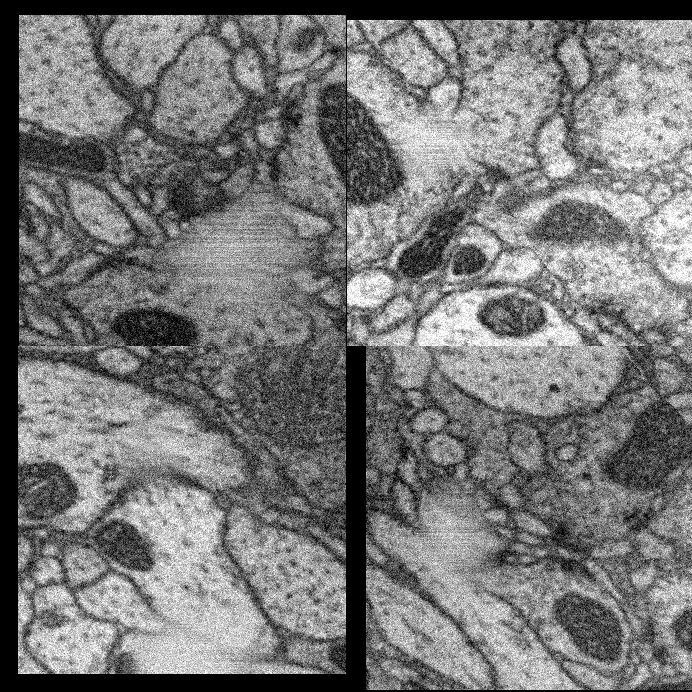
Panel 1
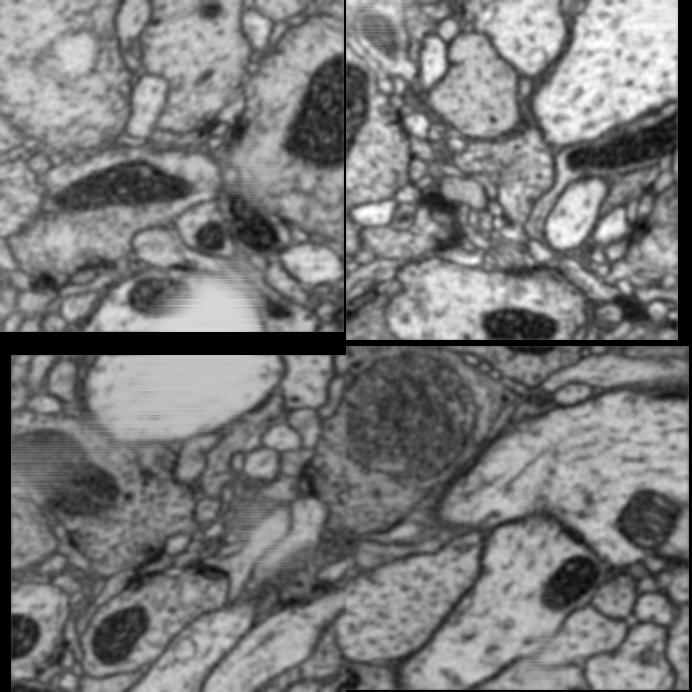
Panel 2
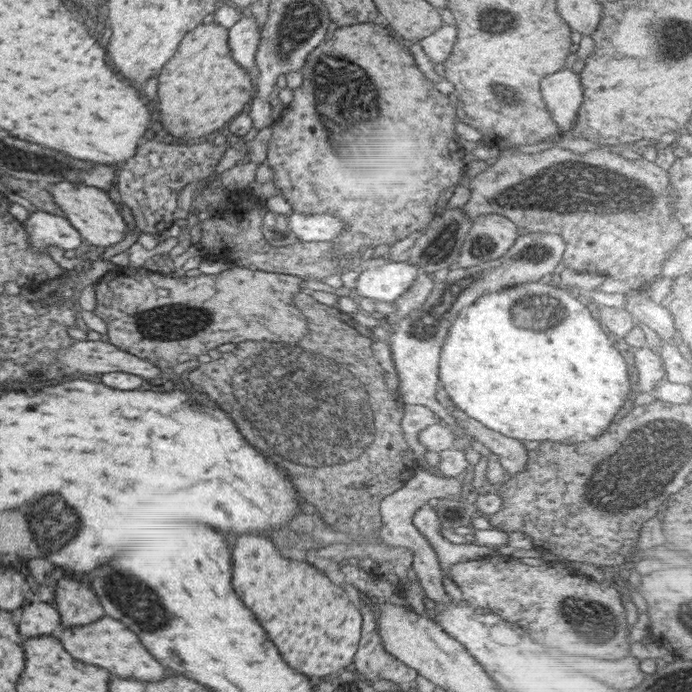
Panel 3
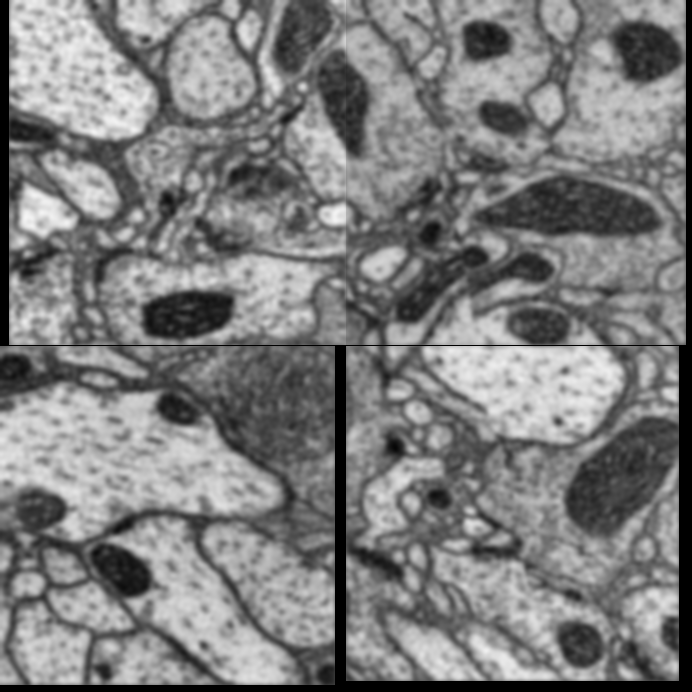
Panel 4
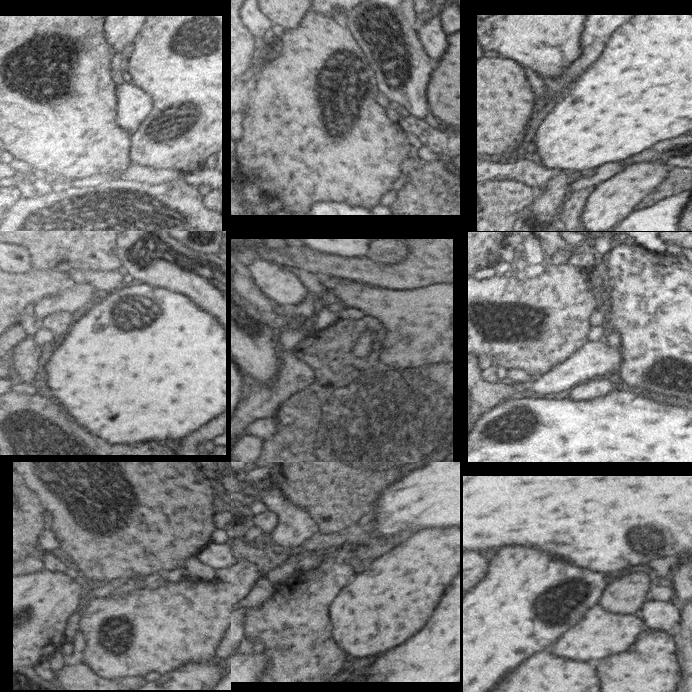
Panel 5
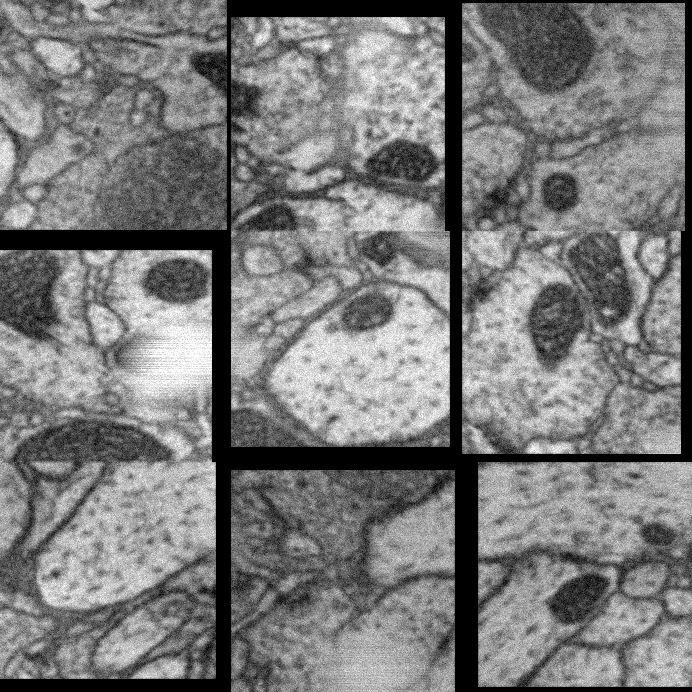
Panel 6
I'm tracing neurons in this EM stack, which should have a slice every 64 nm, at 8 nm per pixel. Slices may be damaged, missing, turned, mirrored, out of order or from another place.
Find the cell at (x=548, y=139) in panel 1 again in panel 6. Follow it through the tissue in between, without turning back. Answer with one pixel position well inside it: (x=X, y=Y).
(x=109, y=329)

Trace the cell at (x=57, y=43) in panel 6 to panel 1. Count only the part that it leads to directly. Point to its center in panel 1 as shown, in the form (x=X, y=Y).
(x=366, y=289)

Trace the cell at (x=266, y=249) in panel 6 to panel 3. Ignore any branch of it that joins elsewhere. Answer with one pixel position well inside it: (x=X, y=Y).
(x=682, y=260)

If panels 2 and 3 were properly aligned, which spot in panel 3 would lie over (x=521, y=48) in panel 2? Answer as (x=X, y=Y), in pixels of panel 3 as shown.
(x=152, y=56)

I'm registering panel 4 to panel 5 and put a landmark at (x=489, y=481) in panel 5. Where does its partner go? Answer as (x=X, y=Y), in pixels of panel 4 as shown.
(x=196, y=452)

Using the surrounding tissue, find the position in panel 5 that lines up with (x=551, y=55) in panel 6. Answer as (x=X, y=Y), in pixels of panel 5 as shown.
(x=100, y=506)

